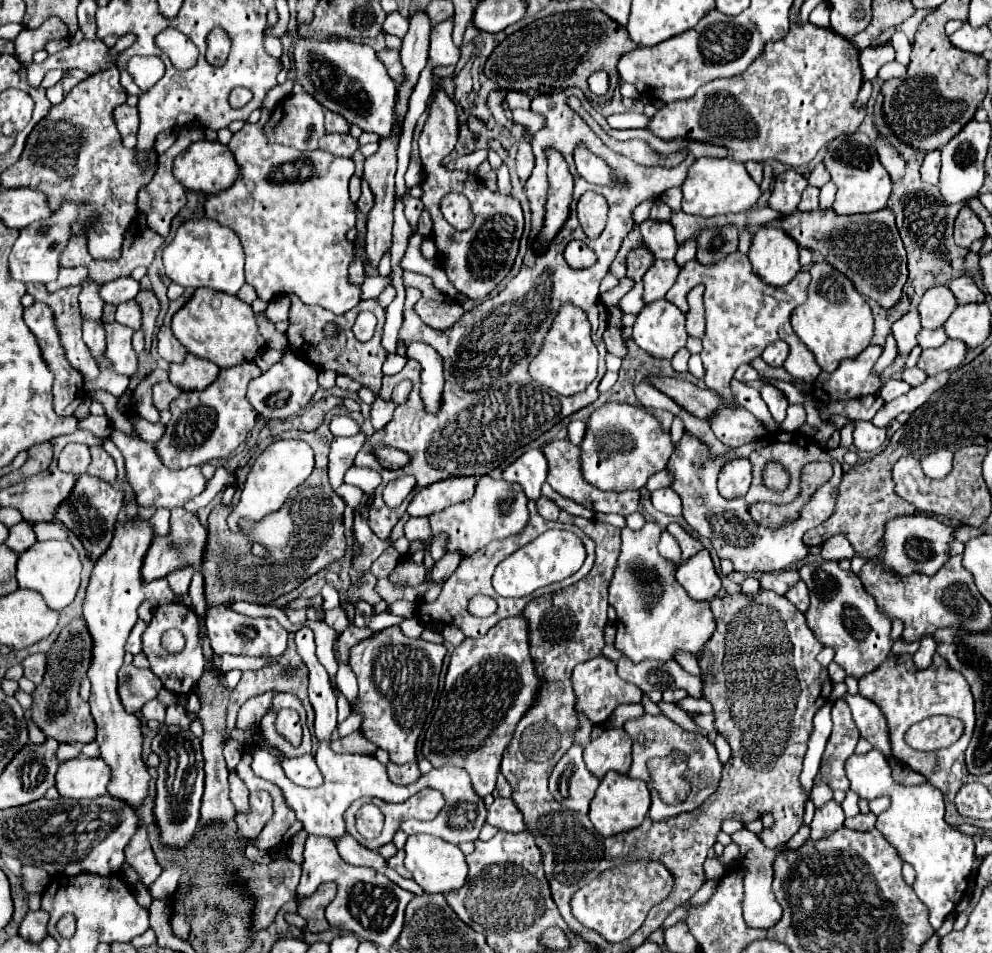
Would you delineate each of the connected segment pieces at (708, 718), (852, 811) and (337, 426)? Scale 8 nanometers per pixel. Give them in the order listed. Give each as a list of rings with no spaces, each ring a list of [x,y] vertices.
[[[698,714],[698,716],[694,716],[692,720],[694,720],[700,728],[706,728],[712,738],[716,736],[716,730],[714,730],[714,714]]]
[[[852,790],[846,792],[846,798],[842,802],[842,810],[844,810],[846,816],[856,816],[860,812],[860,808],[858,808],[858,796]]]
[[[344,414],[334,416],[330,422],[330,432],[334,436],[354,436],[358,430],[360,430],[360,426],[350,416],[344,416]]]

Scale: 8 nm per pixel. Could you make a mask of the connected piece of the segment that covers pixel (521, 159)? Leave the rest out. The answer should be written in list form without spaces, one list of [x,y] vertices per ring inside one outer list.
[[[526,140],[518,142],[518,158],[516,158],[516,170],[522,182],[526,182],[534,170],[534,154],[532,146]]]

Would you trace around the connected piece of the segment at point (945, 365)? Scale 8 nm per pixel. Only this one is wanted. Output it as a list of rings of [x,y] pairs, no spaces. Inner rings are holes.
[[[946,340],[940,348],[924,350],[918,360],[918,368],[924,370],[928,376],[934,376],[938,372],[952,372],[964,364],[966,358],[966,344],[962,340]]]

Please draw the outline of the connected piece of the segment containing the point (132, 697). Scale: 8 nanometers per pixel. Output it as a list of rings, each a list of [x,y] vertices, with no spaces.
[[[124,664],[118,672],[118,694],[122,706],[130,714],[138,714],[142,706],[158,696],[162,682],[150,672],[140,670],[134,664]]]

